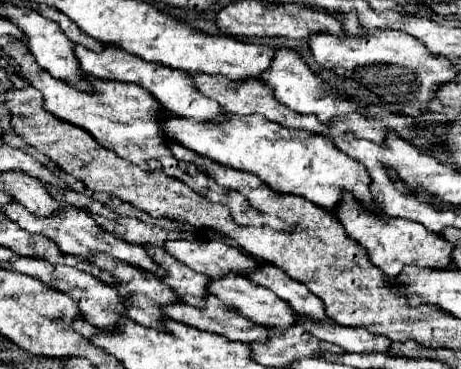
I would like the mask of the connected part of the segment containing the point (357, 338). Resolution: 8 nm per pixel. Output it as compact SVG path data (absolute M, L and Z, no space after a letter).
M295 317L297 325L307 333L313 333L321 341L329 341L339 345L345 351L353 353L387 353L391 341L383 335L373 335L365 327L341 327L341 325L313 325L313 321L305 321L305 317Z

